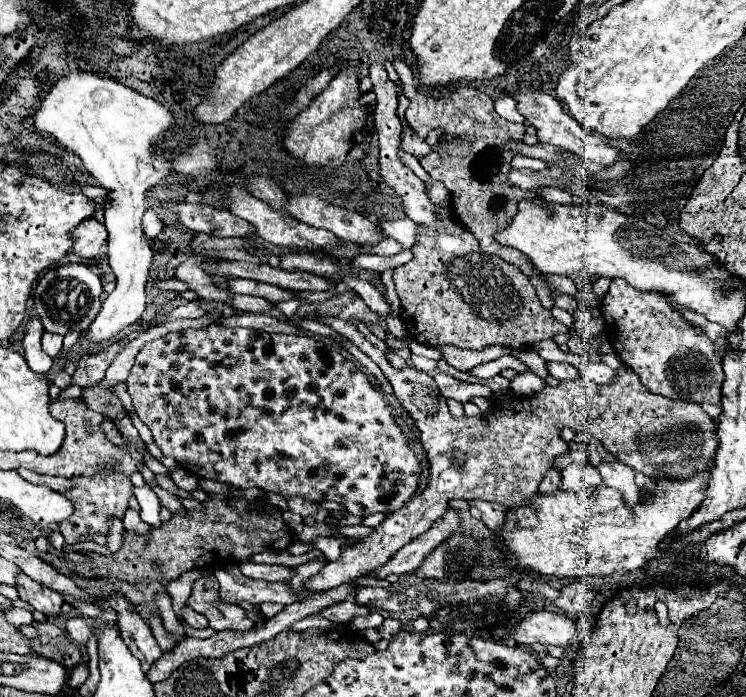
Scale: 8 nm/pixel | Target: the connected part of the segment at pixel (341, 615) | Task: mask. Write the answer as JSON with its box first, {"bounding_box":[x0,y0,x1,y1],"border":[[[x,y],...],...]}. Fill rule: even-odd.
{"bounding_box":[318,599,368,623],"border":[[[346,599],[344,603],[334,603],[332,607],[326,607],[318,615],[334,623],[348,623],[354,615],[366,615],[366,613],[368,613],[368,607],[360,607],[354,599]]]}

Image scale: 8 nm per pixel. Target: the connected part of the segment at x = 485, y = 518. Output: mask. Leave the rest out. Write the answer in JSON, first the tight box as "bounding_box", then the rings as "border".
{"bounding_box":[470,499,506,531],"border":[[[480,499],[470,501],[470,515],[480,519],[490,531],[498,531],[504,525],[504,513],[506,507],[502,507],[500,503],[490,503]]]}

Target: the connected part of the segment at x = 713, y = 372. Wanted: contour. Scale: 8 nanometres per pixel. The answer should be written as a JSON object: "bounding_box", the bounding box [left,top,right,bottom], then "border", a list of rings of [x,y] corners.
{"bounding_box":[600,279,726,405],"border":[[[612,279],[608,293],[600,301],[600,311],[608,339],[618,357],[640,377],[648,391],[678,401],[720,405],[720,387],[724,381],[722,355],[726,351],[724,335],[716,341],[716,347],[724,349],[716,353],[714,343],[704,335],[704,331],[686,323],[662,295],[636,291],[634,287],[628,287],[624,279]]]}

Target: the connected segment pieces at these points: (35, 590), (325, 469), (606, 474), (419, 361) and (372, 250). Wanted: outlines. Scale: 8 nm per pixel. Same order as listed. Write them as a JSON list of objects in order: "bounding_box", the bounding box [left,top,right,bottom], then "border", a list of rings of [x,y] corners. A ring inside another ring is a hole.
[{"bounding_box":[16,571,64,617],"border":[[[20,571],[20,575],[16,575],[16,591],[18,591],[20,599],[30,603],[36,611],[42,611],[48,617],[60,615],[60,607],[64,603],[62,597],[56,591],[36,583],[28,575],[24,575],[22,571]]]},{"bounding_box":[126,325,422,517],"border":[[[208,325],[204,329],[184,329],[182,333],[174,331],[164,335],[162,339],[156,339],[152,343],[146,343],[140,353],[136,355],[136,363],[130,371],[130,377],[126,381],[128,393],[134,405],[136,415],[146,423],[146,427],[152,431],[152,437],[160,451],[166,457],[176,459],[182,469],[196,477],[206,477],[222,483],[232,483],[238,489],[250,489],[258,487],[270,493],[280,493],[284,497],[304,497],[310,501],[336,501],[344,505],[350,513],[358,517],[366,517],[372,513],[392,513],[414,495],[422,465],[420,459],[412,453],[408,447],[408,439],[404,439],[402,429],[394,423],[394,417],[390,415],[390,407],[384,401],[384,393],[374,389],[368,381],[368,377],[354,367],[352,361],[344,359],[340,351],[332,349],[328,343],[322,343],[316,337],[308,335],[270,335],[256,329],[228,329],[222,325]]]},{"bounding_box":[598,463,640,507],"border":[[[610,463],[610,467],[602,467],[598,469],[604,483],[608,487],[614,487],[614,489],[620,489],[622,495],[624,495],[624,501],[632,507],[638,503],[640,499],[640,489],[636,487],[634,483],[634,471],[624,465],[624,463]]]},{"bounding_box":[411,354,437,372],"border":[[[412,354],[411,361],[414,367],[416,367],[416,369],[424,372],[431,372],[437,369],[437,361],[434,361],[425,357]]]},{"bounding_box":[358,238,402,256],"border":[[[384,238],[375,246],[358,245],[358,247],[360,248],[363,254],[376,254],[380,256],[392,256],[402,251],[401,245],[397,241],[394,241],[393,239],[389,238]]]}]

